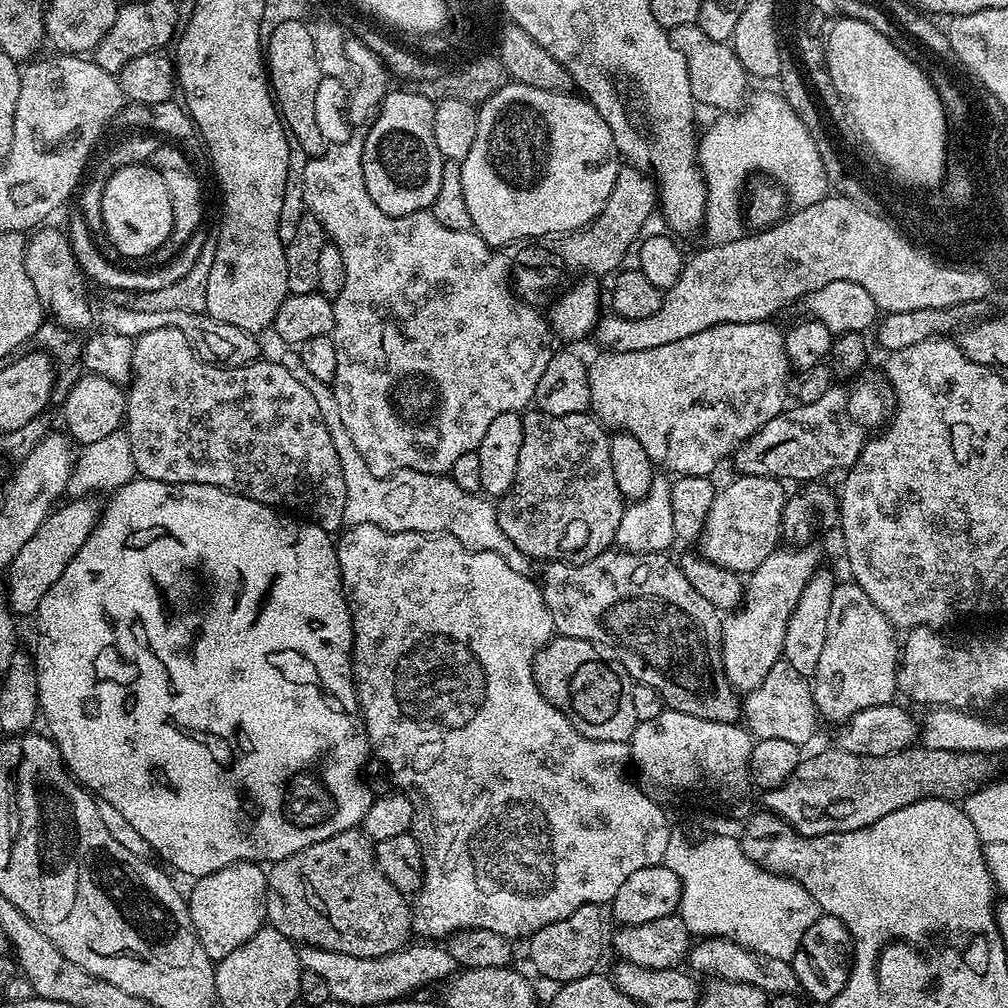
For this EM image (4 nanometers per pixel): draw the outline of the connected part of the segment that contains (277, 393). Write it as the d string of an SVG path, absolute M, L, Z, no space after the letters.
M177 328L150 330L146 334L135 337L132 346L132 379L126 388L126 403L124 405L123 431L130 438L130 450L134 450L134 466L137 473L145 480L157 480L167 484L205 484L233 492L239 496L250 498L254 502L262 502L269 508L277 510L292 510L297 508L299 515L305 521L324 528L330 534L341 531L345 523L346 482L342 478L342 466L338 462L338 450L334 450L334 442L330 442L330 430L326 430L326 422L322 418L322 410L318 410L318 402L314 402L310 390L286 370L275 359L261 358L251 364L243 364L237 368L221 368L218 364L209 364L200 359L192 344Z

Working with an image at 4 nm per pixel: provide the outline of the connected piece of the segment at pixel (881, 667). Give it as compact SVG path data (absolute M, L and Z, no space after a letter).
M854 582L837 583L834 594L830 598L830 618L826 618L826 646L822 646L822 654L818 658L818 666L812 697L816 703L816 711L821 717L835 722L850 719L867 708L891 704L897 699L896 669L898 667L898 640L895 640L892 623L866 598L866 590L859 588Z

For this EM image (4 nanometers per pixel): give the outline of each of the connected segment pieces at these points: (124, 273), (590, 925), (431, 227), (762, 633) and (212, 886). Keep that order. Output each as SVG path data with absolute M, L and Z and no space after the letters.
M78 212L71 214L70 222L68 226L66 225L66 230L72 244L72 250L84 275L91 283L96 282L100 286L110 288L109 291L125 291L129 294L157 291L164 288L164 286L170 286L170 284L176 283L180 278L184 278L184 276L190 272L196 260L198 260L198 255L200 255L200 251L202 251L204 242L206 242L208 236L208 232L201 228L195 231L186 243L183 244L182 250L173 253L173 255L169 257L171 260L160 268L146 272L134 272L118 267L120 265L111 262L105 255L100 253L91 237L91 229L91 225L87 224L85 218Z
M583 904L574 910L574 914L566 914L566 918L558 918L558 922L550 922L550 926L542 926L542 930L527 937L528 956L532 964L548 980L567 982L589 976L597 971L596 963L606 948L606 932L604 936L604 916L601 905Z
M352 136L349 140L344 140L341 144L329 143L321 156L313 156L309 159L308 165L304 167L304 203L307 211L315 216L316 221L324 227L325 237L336 247L336 252L340 255L340 264L344 267L344 285L340 288L340 293L334 296L332 309L334 310L334 326L332 327L332 341L334 342L334 350L336 351L338 367L334 370L334 378L332 379L332 393L334 394L334 402L338 402L338 415L342 417L342 426L346 426L346 434L350 434L350 442L354 442L354 450L358 450L358 454L362 454L362 462L366 462L366 466L370 470L370 474L375 476L391 476L393 472L425 472L426 474L451 473L454 462L458 462L458 458L462 458L462 454L467 452L475 452L476 447L482 442L482 437L486 434L486 430L490 426L490 422L494 422L494 418L498 418L498 414L506 414L507 412L523 413L536 399L536 387L538 386L538 378L542 378L542 373L546 371L546 362L553 354L553 349L548 348L548 336L550 337L550 328L546 323L545 317L536 313L537 309L526 301L521 300L515 291L510 287L510 264L499 256L497 249L493 245L487 244L475 230L467 232L466 230L446 230L446 226L442 226L442 222L438 222L427 211L418 212L414 216L391 216L390 214L382 214L382 210L378 210L378 206L374 206L374 198L370 198L370 194L366 190L366 178L362 174L362 154L364 153L364 136Z
M784 546L770 554L762 566L755 568L747 577L744 584L744 595L740 607L727 613L720 625L720 657L724 673L737 693L747 694L753 692L770 674L770 666L782 659L784 654L784 639L786 626L790 622L790 614L810 578L821 567L820 556L812 546Z
M243 860L226 866L214 874L206 874L195 881L192 893L187 893L188 913L194 930L202 942L202 950L213 962L226 958L242 942L250 942L260 928L265 927L268 873L259 864Z

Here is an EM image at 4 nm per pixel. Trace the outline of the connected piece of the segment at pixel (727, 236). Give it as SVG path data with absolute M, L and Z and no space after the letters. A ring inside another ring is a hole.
M760 92L754 96L751 97L752 104L751 100L745 103L738 114L721 115L724 117L698 140L700 172L705 181L710 182L702 223L702 232L708 235L709 245L734 242L745 235L740 187L751 172L764 171L768 175L765 177L771 178L782 189L787 203L796 208L814 206L814 202L823 200L830 192L822 154L818 154L818 146L810 130L799 120L796 110L779 95ZM719 216L720 228L716 228Z

